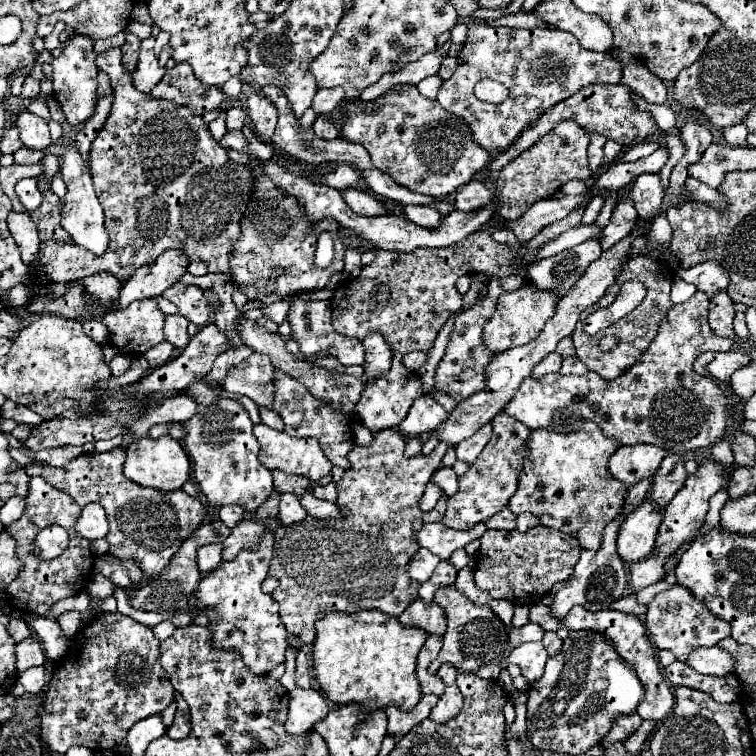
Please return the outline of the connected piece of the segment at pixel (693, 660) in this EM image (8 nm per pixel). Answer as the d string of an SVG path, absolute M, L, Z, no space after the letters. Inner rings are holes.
M718 647L694 649L694 653L690 653L688 665L702 675L728 677L734 671L734 657Z

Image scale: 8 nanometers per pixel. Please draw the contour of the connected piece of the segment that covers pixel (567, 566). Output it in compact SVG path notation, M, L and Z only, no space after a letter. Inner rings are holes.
M540 527L526 533L488 529L480 539L474 581L478 589L488 591L494 599L508 599L514 605L536 605L554 583L566 581L572 575L580 551L578 539L568 537L558 529Z

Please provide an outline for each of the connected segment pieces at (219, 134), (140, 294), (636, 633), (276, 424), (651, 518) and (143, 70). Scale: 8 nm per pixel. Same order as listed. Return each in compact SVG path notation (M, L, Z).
M222 111L218 116L218 119L212 121L212 123L208 125L208 127L210 127L210 133L212 133L212 137L214 137L216 141L220 141L226 133L225 113L226 111Z
M166 249L152 265L136 269L120 291L120 309L128 307L132 301L158 297L186 273L188 263L190 261L182 251Z
M574 607L570 609L570 613L562 619L564 627L568 631L580 631L580 629L588 629L594 633L600 633L606 637L606 641L618 651L618 655L630 663L638 675L638 679L642 681L644 687L644 699L638 705L636 713L642 719L652 719L652 721L660 721L668 715L668 711L674 705L674 695L672 695L672 687L664 681L662 673L660 673L660 663L656 659L656 651L654 645L648 637L648 631L642 623L640 617L632 615L632 613L622 613L622 611L612 611L612 609L602 609L602 611L588 611L584 607Z
M260 407L260 419L264 425L268 427L274 427L276 431L282 431L284 429L284 421L278 413L274 413L272 409L266 409L266 407Z
M646 499L642 505L632 509L620 525L618 553L628 563L646 559L654 549L658 525L664 517L664 513L656 511L654 505L654 501Z
M148 37L142 41L142 49L140 49L140 61L138 67L134 71L134 85L136 89L150 93L154 89L154 85L164 77L166 67L162 67L158 63L158 57L154 53L154 37Z

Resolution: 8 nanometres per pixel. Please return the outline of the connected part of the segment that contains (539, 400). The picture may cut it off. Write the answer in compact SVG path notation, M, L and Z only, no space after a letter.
M696 291L688 301L674 305L664 321L660 323L656 339L648 345L646 353L622 375L618 381L606 383L596 373L588 371L586 375L544 375L540 379L526 377L522 381L516 395L510 399L510 403L504 407L504 411L518 419L520 423L528 425L530 429L568 429L566 421L554 421L554 411L564 409L570 411L570 417L578 419L590 419L600 425L600 429L608 435L620 441L622 445L638 445L638 443L650 443L656 447L666 449L668 453L684 453L690 449L702 449L712 443L716 443L720 437L726 435L726 429L732 425L732 401L728 399L726 391L718 387L710 377L696 375L692 371L692 363L696 357L704 351L730 351L734 341L722 339L712 333L708 325L708 303L710 299L706 293Z

